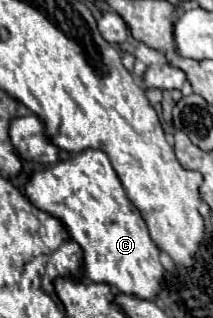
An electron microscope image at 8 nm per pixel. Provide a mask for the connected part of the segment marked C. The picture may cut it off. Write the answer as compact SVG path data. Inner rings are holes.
M85 150L65 160L65 164L61 162L43 172L35 172L27 184L27 198L39 210L59 218L69 236L83 248L83 276L115 286L115 290L139 300L159 296L165 272L159 262L159 248L151 240L141 212L127 198L105 152Z

